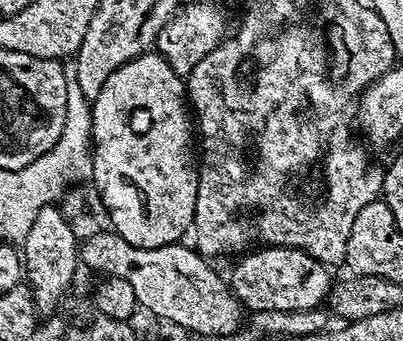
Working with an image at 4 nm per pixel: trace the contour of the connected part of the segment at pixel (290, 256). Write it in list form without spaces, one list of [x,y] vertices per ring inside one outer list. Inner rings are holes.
[[[263,247],[260,250],[260,253],[248,252],[246,254],[248,257],[232,271],[231,277],[229,276],[229,286],[235,296],[239,298],[240,306],[251,311],[276,309],[277,311],[297,312],[302,309],[318,309],[324,304],[333,280],[332,274],[327,274],[330,273],[328,266],[313,259],[309,254],[303,253],[300,249]]]

